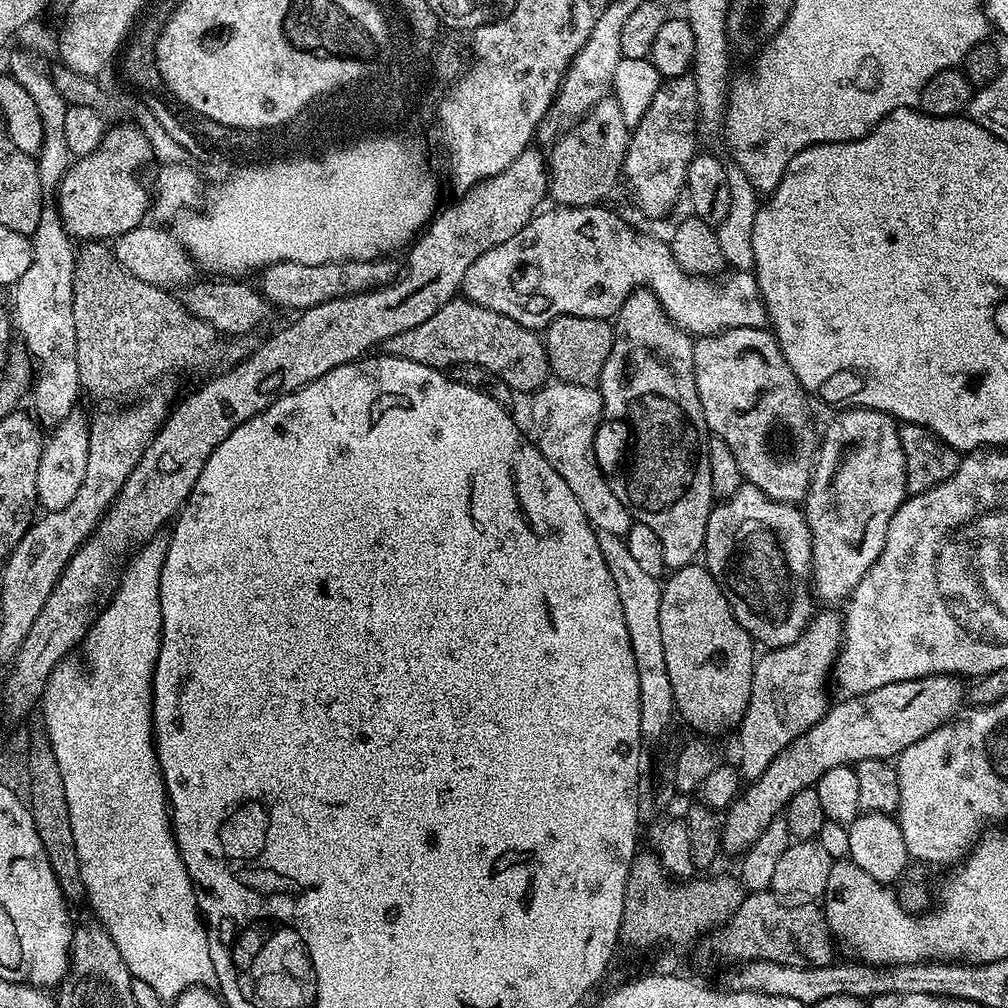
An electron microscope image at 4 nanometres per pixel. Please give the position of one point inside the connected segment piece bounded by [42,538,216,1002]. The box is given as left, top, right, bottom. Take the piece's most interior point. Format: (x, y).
(99, 726)

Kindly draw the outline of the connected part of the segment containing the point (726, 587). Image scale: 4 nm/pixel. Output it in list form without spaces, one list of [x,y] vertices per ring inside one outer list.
[[[745,482],[733,496],[719,501],[708,516],[702,560],[726,594],[734,618],[738,618],[757,645],[765,644],[763,647],[768,650],[790,646],[813,619],[814,596],[809,581],[800,577],[800,572],[809,571],[812,562],[812,535],[808,532],[804,513],[797,505],[772,500],[762,494],[758,486]]]

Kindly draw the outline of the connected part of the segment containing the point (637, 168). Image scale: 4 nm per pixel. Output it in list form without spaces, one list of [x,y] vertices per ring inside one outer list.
[[[691,74],[670,76],[660,83],[646,114],[631,129],[622,176],[637,206],[652,220],[666,215],[685,195],[688,167],[698,152],[698,114],[695,78]]]

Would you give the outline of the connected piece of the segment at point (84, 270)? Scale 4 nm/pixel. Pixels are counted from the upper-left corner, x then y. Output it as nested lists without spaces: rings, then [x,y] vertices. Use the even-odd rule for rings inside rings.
[[[104,242],[85,243],[76,258],[74,334],[80,387],[96,400],[132,396],[171,372],[200,372],[215,358],[222,340],[213,325],[195,317],[169,289],[155,288],[150,282],[142,282],[142,278],[130,274],[130,270],[118,262],[115,251]]]

